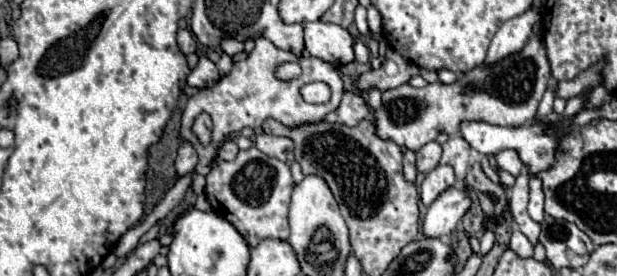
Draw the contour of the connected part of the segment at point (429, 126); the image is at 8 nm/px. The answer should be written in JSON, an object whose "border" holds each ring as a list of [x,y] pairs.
{"border":[[[531,36],[525,48],[495,66],[477,66],[471,72],[459,76],[455,84],[427,84],[425,88],[413,88],[403,84],[399,88],[383,92],[383,102],[373,110],[373,124],[379,138],[393,140],[407,150],[419,150],[427,142],[433,142],[439,134],[459,134],[463,120],[483,120],[497,126],[531,124],[537,114],[537,106],[549,86],[551,68],[545,52],[545,44],[539,36]]]}

